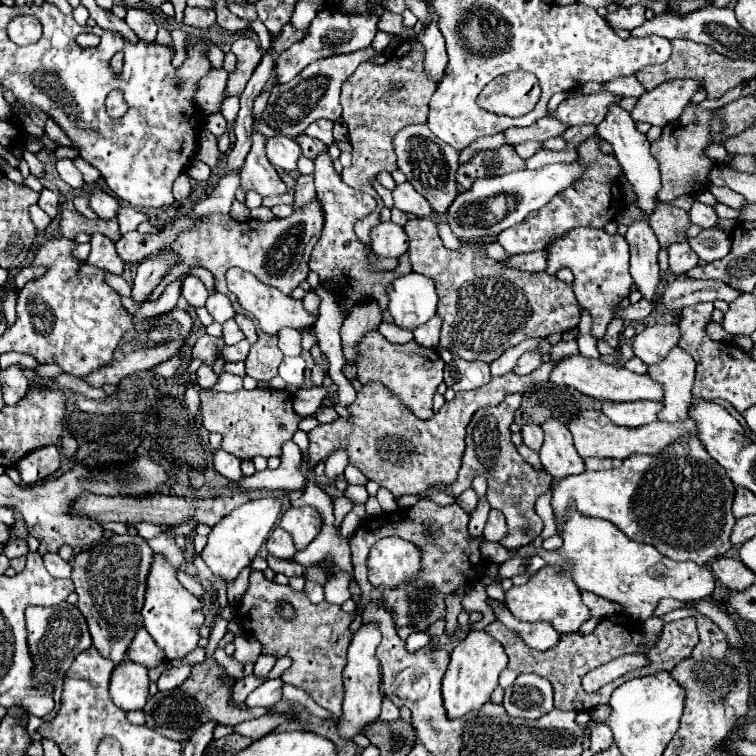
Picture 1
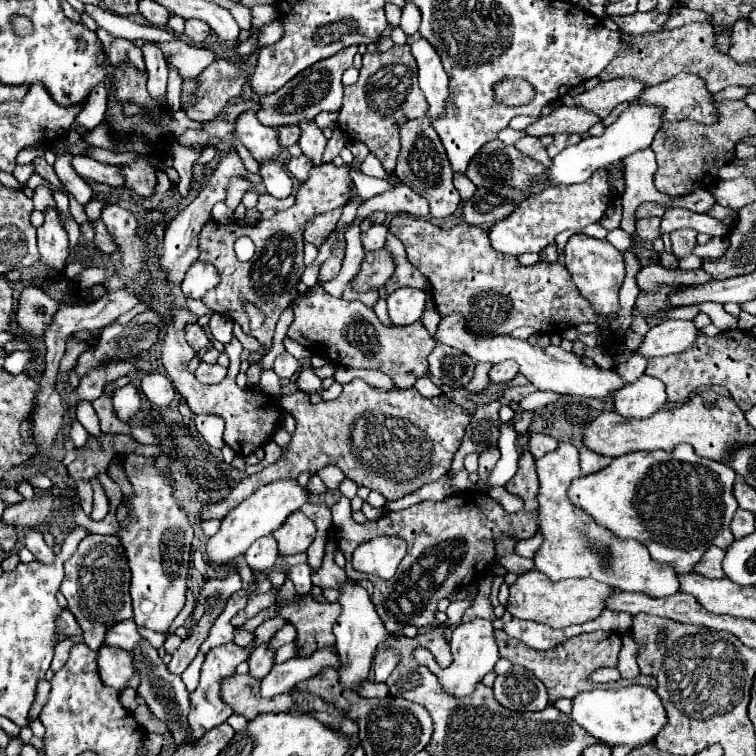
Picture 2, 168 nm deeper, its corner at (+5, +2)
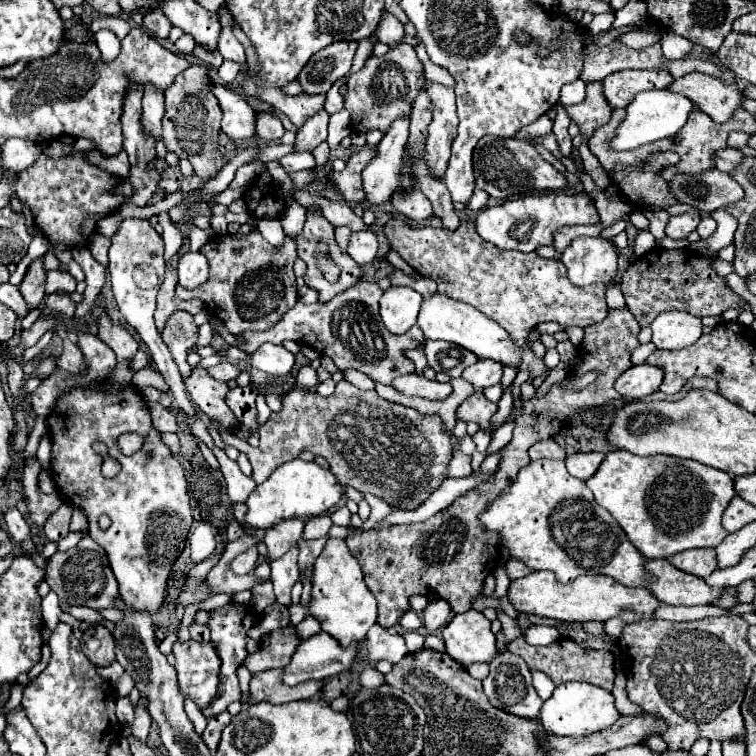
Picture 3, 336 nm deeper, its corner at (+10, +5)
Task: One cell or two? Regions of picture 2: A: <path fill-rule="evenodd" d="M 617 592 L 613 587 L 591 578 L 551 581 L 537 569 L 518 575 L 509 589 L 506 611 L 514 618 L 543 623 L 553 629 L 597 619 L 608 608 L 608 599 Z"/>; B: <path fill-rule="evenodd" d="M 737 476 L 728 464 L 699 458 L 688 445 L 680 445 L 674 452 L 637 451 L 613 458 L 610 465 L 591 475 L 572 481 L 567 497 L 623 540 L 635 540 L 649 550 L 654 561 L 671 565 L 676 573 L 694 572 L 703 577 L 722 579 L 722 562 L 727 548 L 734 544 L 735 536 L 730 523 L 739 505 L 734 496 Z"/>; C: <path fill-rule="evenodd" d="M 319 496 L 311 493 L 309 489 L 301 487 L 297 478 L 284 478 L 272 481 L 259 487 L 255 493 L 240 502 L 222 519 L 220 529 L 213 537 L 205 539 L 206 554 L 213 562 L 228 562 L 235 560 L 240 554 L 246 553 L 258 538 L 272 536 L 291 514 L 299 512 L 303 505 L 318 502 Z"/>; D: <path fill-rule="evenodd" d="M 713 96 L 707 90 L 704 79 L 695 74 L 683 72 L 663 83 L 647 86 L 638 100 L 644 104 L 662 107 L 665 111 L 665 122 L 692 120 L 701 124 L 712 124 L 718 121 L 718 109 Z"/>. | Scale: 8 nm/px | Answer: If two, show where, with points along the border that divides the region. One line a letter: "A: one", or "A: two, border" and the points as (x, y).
A: one
B: two, border (725, 550), (716, 545), (711, 545), (700, 556), (700, 559), (692, 567), (692, 571)
C: one
D: one

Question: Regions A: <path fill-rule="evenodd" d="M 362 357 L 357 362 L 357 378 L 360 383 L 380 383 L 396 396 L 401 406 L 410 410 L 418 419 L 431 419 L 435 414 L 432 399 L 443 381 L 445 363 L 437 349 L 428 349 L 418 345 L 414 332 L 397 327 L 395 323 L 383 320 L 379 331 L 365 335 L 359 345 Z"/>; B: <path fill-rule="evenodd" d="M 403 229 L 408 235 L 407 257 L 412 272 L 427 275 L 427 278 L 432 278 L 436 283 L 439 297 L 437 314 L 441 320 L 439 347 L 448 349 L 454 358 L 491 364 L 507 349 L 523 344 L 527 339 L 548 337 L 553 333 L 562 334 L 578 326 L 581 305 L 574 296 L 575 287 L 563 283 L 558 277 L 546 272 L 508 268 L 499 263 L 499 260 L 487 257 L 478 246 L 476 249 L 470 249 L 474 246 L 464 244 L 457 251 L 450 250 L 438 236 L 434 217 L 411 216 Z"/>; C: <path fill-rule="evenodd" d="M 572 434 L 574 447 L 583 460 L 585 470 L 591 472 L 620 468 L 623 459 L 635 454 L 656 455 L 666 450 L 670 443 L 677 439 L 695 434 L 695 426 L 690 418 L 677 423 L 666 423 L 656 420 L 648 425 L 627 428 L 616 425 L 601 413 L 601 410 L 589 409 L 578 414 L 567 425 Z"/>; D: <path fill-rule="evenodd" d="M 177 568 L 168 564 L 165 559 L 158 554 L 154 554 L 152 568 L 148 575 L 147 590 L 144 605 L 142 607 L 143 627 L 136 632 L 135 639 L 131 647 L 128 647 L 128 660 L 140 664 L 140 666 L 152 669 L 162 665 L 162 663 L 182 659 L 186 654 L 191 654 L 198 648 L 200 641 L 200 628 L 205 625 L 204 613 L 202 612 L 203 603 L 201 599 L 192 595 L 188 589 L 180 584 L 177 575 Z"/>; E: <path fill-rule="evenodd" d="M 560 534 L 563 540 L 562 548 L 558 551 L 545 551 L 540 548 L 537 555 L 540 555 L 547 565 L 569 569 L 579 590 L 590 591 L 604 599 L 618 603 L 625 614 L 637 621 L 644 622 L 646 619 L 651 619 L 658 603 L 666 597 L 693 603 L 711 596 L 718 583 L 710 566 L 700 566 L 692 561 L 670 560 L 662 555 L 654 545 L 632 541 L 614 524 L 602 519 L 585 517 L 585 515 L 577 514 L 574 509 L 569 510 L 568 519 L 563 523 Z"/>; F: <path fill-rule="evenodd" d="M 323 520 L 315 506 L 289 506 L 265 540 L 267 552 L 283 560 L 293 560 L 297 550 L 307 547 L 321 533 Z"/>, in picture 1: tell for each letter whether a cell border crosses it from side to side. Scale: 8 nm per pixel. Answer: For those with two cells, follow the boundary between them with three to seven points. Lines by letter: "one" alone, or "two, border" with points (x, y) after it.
A: two, border (378, 332), (394, 343), (414, 340)
B: one
C: two, border (583, 460), (589, 457), (613, 457), (622, 460)
D: two, border (143, 626), (156, 643), (167, 659)
E: one
F: two, border (278, 523), (291, 536), (296, 550)

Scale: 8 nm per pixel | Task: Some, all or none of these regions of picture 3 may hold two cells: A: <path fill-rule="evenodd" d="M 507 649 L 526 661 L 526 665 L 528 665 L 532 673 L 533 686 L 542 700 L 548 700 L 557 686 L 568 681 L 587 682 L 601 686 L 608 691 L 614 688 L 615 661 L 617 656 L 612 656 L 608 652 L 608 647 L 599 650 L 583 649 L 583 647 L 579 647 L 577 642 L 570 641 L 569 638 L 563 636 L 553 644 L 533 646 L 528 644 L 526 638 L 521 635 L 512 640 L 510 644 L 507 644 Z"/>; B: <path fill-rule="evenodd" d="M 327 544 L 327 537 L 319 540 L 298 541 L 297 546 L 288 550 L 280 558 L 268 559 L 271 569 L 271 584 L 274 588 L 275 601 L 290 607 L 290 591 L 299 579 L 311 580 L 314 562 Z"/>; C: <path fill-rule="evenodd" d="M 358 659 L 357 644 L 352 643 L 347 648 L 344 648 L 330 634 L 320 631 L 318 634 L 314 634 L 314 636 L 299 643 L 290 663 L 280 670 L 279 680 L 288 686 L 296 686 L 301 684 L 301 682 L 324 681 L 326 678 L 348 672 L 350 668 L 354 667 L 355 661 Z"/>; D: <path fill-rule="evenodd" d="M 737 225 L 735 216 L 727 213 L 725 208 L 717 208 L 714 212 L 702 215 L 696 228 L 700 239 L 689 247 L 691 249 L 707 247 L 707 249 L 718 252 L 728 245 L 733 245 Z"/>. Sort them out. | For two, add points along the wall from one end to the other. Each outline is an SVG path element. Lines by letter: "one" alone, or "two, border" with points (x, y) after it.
A: two, border (531, 671), (542, 671), (556, 686)
B: two, border (297, 546), (296, 562), (302, 577)
C: one
D: two, border (707, 214), (716, 223), (715, 230), (706, 239), (699, 241)

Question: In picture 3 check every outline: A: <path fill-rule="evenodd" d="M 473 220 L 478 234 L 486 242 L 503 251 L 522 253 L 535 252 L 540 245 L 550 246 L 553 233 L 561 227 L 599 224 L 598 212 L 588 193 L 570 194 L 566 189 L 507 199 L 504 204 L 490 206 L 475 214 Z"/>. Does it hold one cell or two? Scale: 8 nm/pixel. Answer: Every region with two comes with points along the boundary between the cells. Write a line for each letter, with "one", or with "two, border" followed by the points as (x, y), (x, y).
A: one

